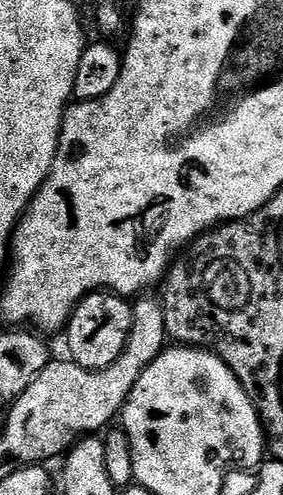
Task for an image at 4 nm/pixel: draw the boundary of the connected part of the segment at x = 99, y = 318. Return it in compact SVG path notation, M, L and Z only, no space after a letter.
M96 292L82 298L71 313L71 320L65 327L67 346L71 349L70 361L86 370L104 370L119 356L135 327L132 303L126 297L110 292Z

